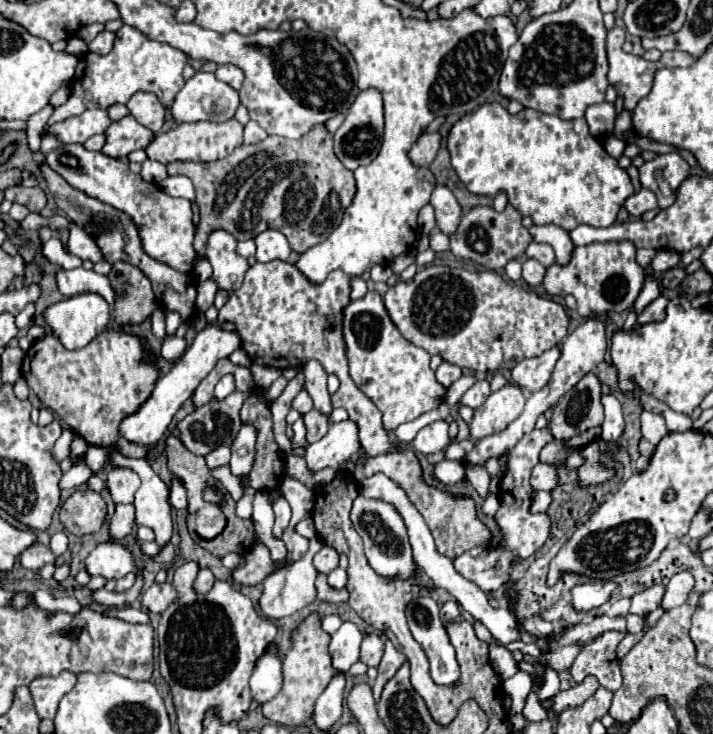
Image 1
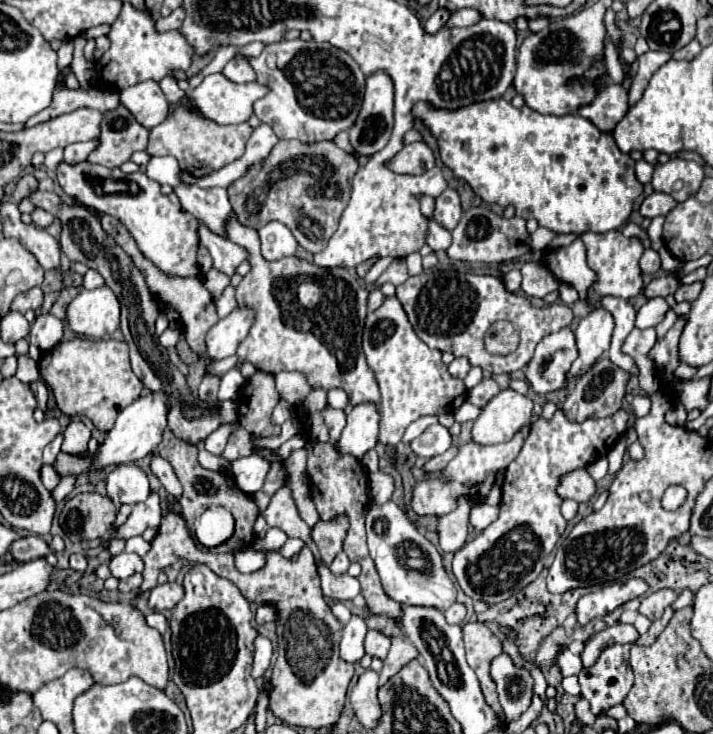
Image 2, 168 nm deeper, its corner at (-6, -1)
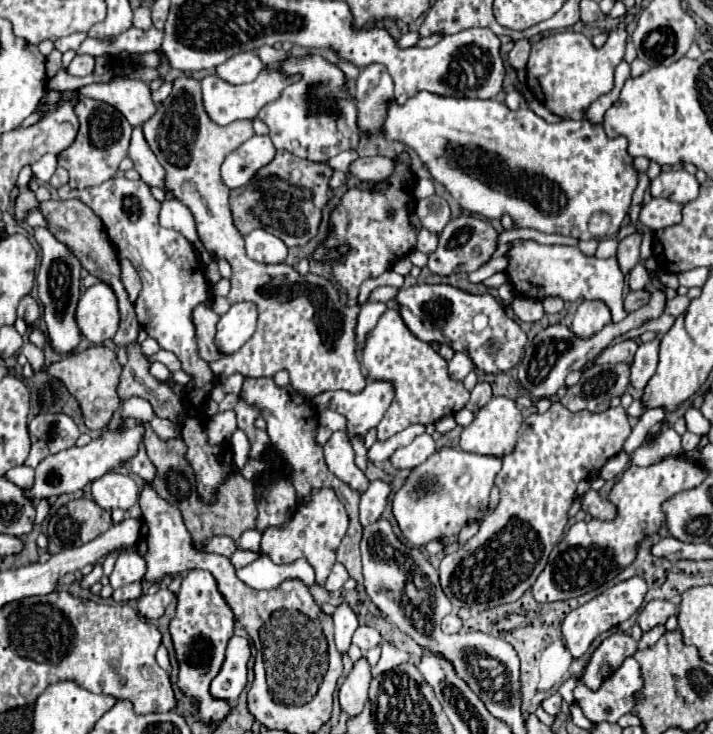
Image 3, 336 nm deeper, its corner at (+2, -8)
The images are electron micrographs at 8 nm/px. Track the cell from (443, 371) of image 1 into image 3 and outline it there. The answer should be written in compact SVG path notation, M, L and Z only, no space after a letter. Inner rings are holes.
M456 352L454 358L450 360L448 372L450 372L450 378L454 378L454 380L464 380L466 374L468 374L472 368L474 368L474 364L472 364L470 356L464 354L464 352Z

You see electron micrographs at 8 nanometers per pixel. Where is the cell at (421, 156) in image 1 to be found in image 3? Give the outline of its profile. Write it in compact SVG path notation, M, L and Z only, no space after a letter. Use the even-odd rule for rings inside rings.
M372 156L372 158L358 158L350 164L350 176L358 180L368 180L368 182L378 182L390 176L394 170L394 160L384 158L384 156Z

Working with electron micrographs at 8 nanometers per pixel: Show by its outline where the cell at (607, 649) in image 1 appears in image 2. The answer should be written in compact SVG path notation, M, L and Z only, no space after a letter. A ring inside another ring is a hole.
M630 643L606 647L592 667L584 667L578 675L582 697L590 701L592 713L598 715L604 709L622 703L628 695L634 675L630 669Z

